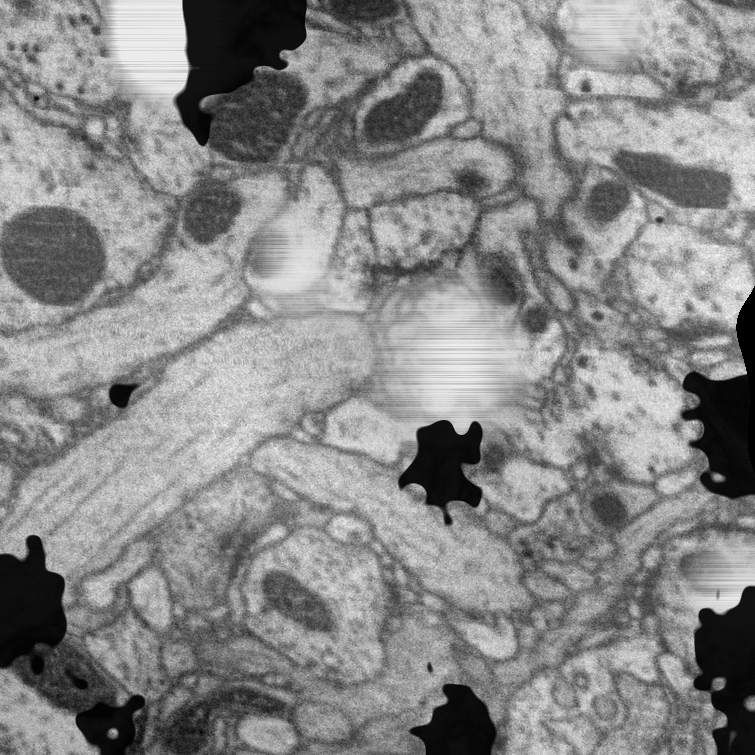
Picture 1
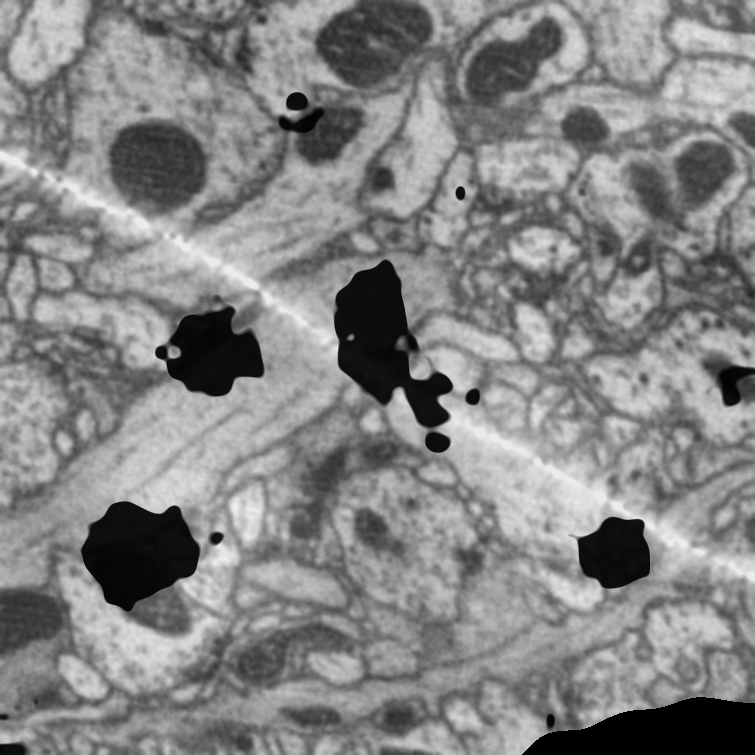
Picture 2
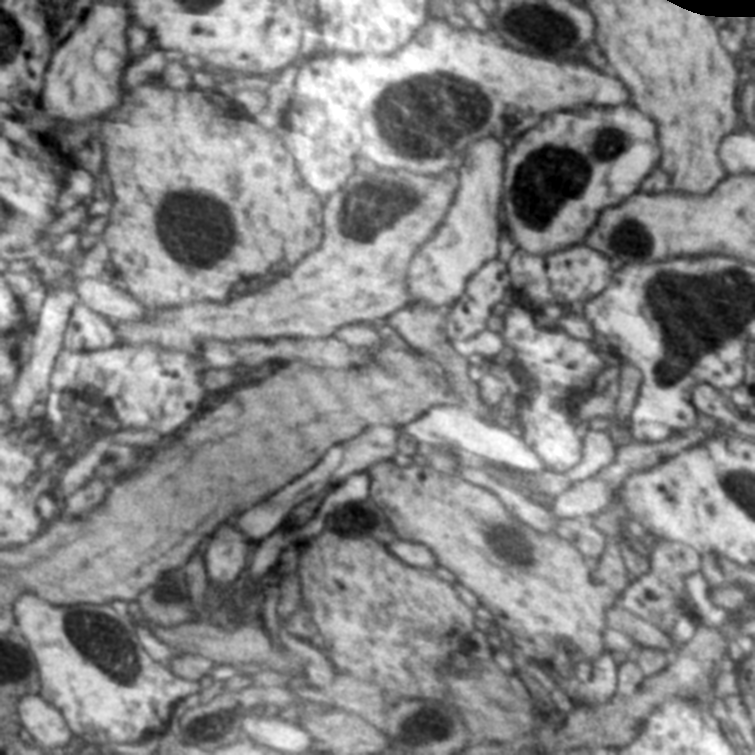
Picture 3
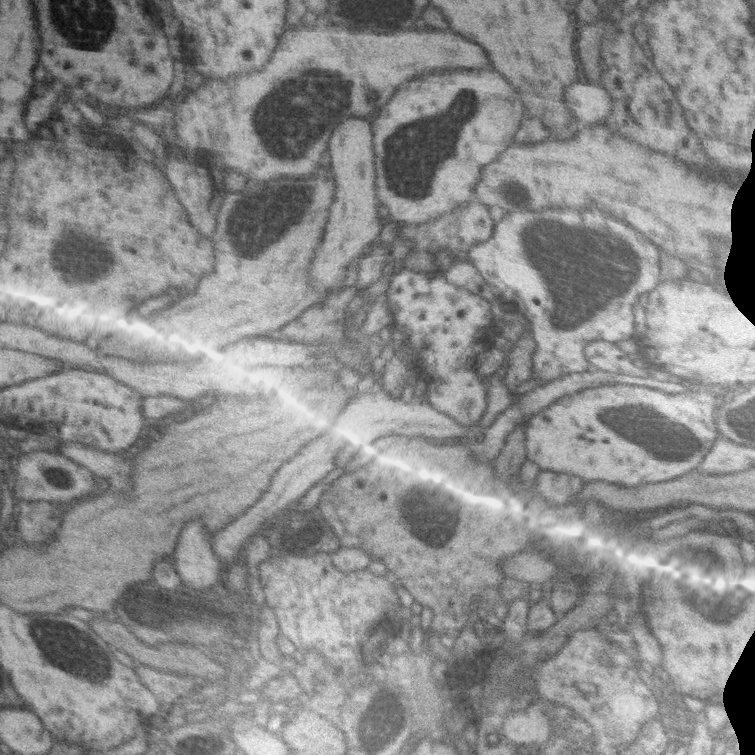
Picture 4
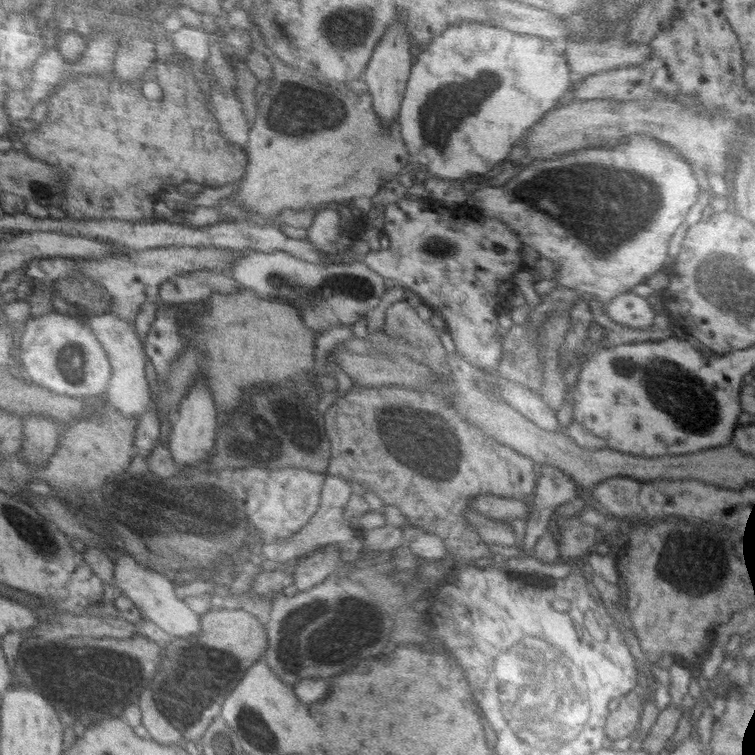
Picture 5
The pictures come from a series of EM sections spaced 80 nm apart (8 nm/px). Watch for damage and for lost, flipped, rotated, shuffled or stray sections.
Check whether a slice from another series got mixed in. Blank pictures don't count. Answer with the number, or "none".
none

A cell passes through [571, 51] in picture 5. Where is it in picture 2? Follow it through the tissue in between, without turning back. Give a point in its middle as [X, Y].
[692, 37]

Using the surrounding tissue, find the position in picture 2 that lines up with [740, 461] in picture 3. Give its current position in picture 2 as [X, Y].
[710, 336]

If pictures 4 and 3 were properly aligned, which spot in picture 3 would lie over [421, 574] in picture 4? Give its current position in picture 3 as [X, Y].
[493, 593]

